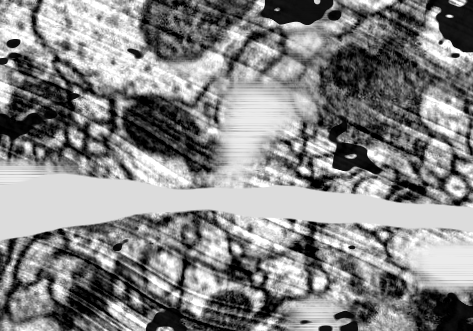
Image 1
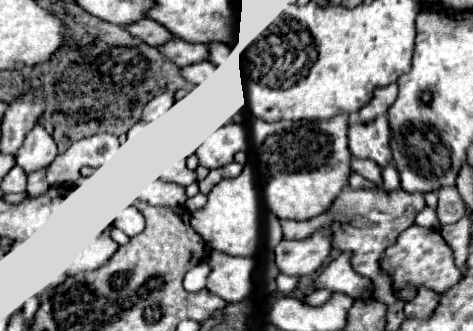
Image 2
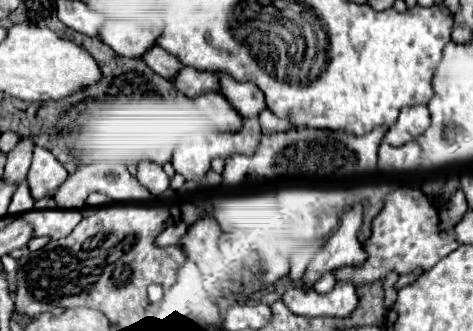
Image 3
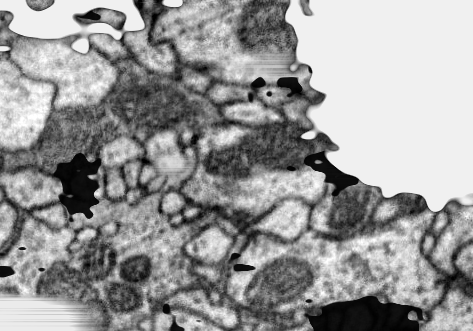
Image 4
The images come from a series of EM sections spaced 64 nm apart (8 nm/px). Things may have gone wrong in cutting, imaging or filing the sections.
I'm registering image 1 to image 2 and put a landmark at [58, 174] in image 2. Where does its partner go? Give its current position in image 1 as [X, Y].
[415, 182]

